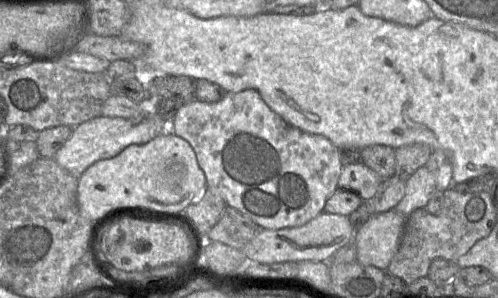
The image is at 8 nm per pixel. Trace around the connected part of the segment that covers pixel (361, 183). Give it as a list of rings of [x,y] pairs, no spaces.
[[[363,162],[342,168],[338,188],[357,194],[363,201],[375,196],[383,179]]]

